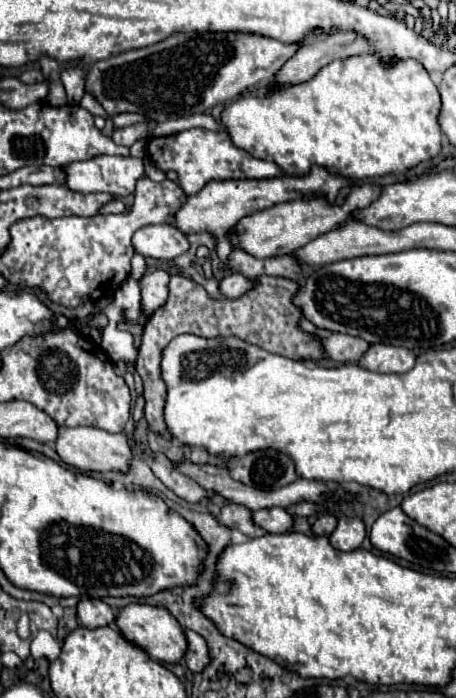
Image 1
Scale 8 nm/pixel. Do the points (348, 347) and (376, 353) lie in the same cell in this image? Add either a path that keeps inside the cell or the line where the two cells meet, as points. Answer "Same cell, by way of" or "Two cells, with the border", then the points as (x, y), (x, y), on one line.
Two cells, with the border (357, 364), (358, 361), (363, 357), (364, 351), (367, 351), (367, 348), (370, 345)

